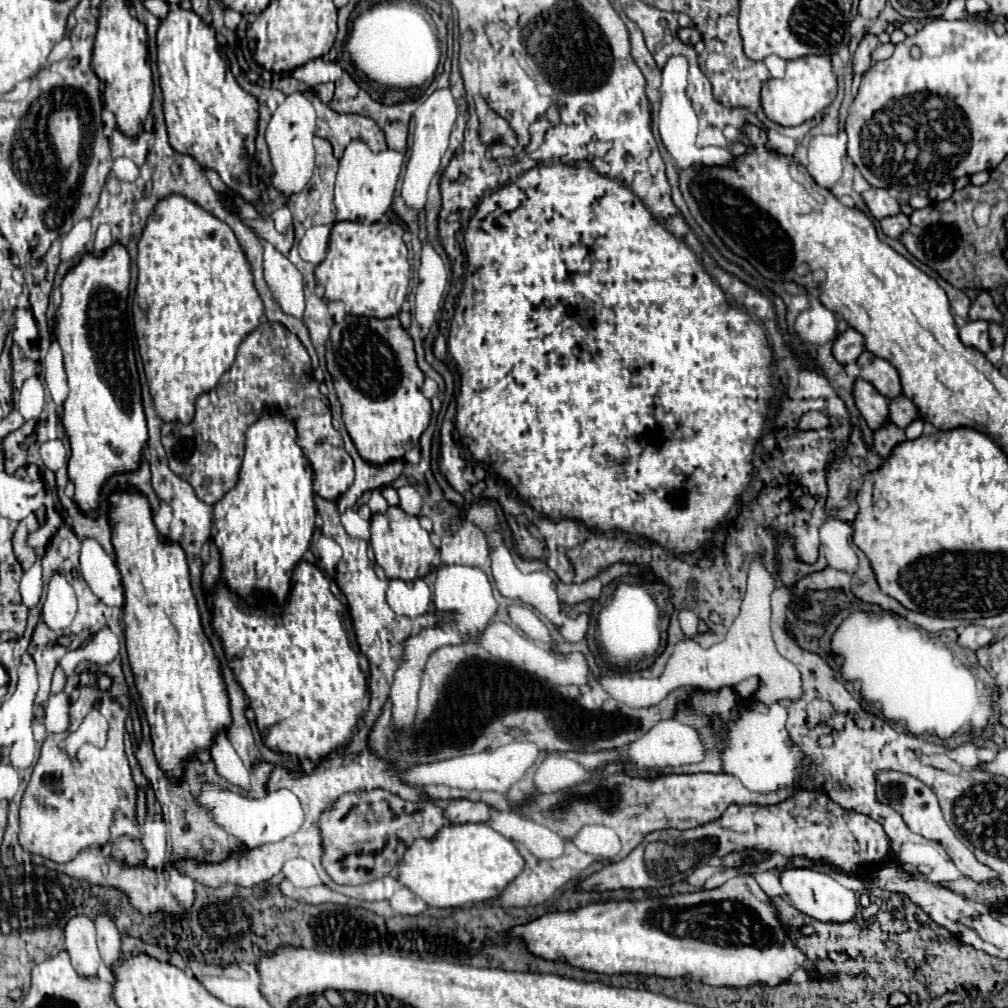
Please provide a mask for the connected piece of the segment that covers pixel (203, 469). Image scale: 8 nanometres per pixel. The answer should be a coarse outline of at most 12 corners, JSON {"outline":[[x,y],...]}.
{"outline":[[265,322],[187,426],[161,428],[169,468],[215,504],[269,402],[293,418],[315,492],[353,460],[305,346]]}

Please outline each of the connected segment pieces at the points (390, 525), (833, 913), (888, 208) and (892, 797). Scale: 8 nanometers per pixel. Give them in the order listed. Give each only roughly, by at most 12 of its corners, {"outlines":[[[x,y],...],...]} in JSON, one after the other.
{"outlines":[[[399,506],[373,514],[369,542],[387,578],[429,574],[429,532]],[[813,868],[783,870],[781,886],[803,914],[847,924],[857,898]],[[869,188],[863,196],[877,220],[899,212],[888,190]],[[877,772],[877,800],[905,824],[937,840],[977,882],[993,880],[943,820],[937,796],[921,780]]]}

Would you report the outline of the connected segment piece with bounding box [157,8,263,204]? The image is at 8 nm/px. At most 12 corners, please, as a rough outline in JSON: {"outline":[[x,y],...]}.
{"outline":[[175,8],[157,30],[169,144],[251,190],[259,102],[215,32]]}

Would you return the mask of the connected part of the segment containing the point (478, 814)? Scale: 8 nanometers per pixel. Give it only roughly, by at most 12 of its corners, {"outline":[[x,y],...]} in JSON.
{"outline":[[455,800],[445,808],[451,824],[485,822],[491,808],[483,802]]}

